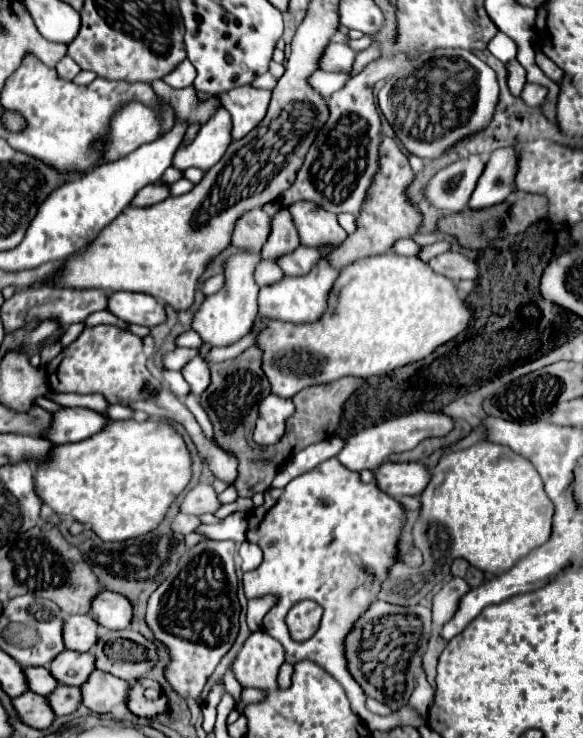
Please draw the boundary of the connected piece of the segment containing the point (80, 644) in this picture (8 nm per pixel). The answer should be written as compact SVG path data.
M69 616L63 624L63 644L67 650L89 652L97 642L97 622L89 616Z

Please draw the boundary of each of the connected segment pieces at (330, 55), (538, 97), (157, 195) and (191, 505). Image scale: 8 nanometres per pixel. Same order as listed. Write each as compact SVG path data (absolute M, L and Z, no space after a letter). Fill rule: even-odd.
M327 44L321 58L319 68L325 72L349 72L355 60L355 52L345 44Z
M525 84L521 98L523 98L523 102L525 102L525 104L529 104L529 106L541 106L541 104L543 104L543 100L545 100L545 96L547 96L547 92L549 92L549 90L547 90L545 86Z
M155 182L155 184L149 184L145 188L141 188L135 198L131 200L131 206L153 206L161 200L165 200L169 196L169 188L167 184L163 182Z
M199 484L199 486L191 488L191 490L185 494L185 498L183 498L181 506L179 506L179 510L181 510L183 514L195 514L195 516L205 514L205 512L211 512L211 514L213 514L217 508L219 508L217 494L215 494L215 490L213 490L211 486L207 486L207 484Z

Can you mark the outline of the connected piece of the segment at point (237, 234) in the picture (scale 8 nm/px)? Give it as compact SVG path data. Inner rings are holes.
M253 208L245 212L233 228L231 244L237 248L261 250L261 246L265 244L269 236L269 224L271 224L271 218L261 208Z

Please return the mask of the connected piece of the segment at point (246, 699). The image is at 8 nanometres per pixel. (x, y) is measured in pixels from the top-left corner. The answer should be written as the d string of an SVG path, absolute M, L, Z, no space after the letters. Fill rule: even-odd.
M247 688L243 690L243 696L241 696L241 704L239 704L239 712L243 712L243 708L251 702L257 702L257 700L263 700L265 698L265 692L261 690L255 690L255 688Z

